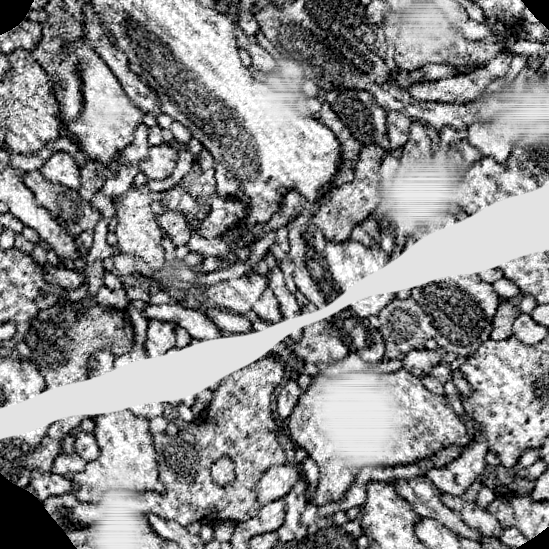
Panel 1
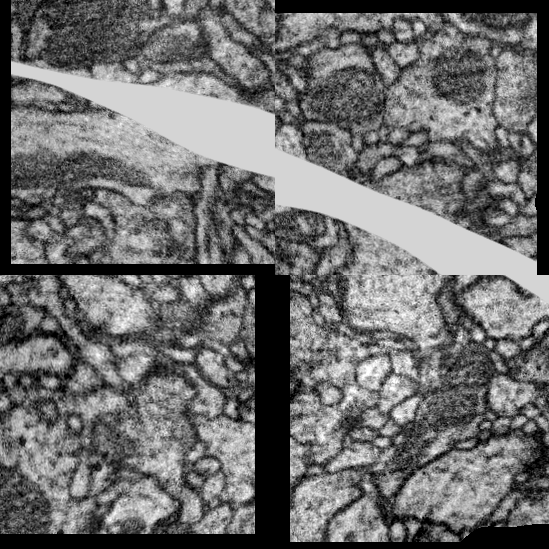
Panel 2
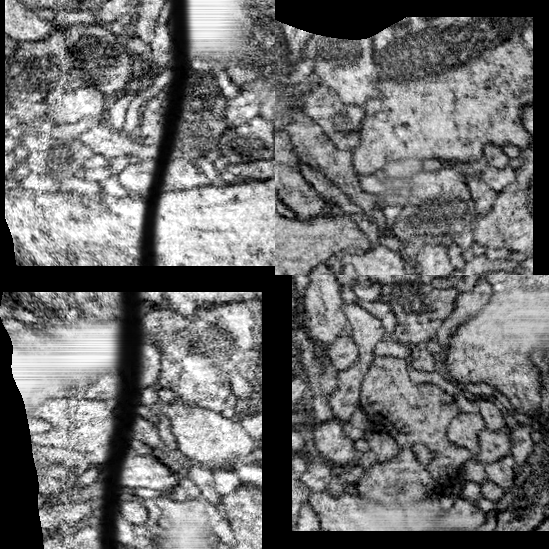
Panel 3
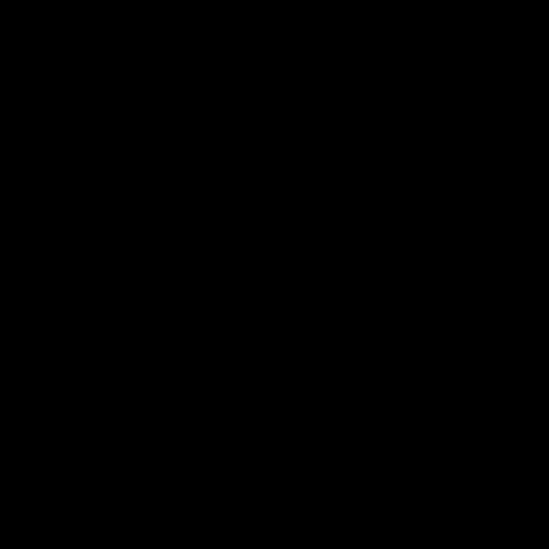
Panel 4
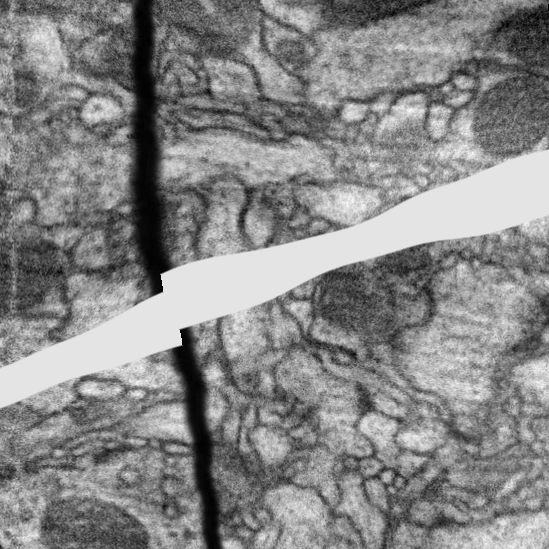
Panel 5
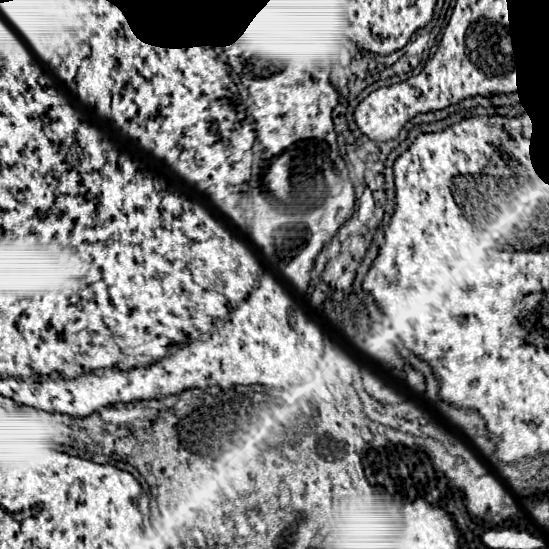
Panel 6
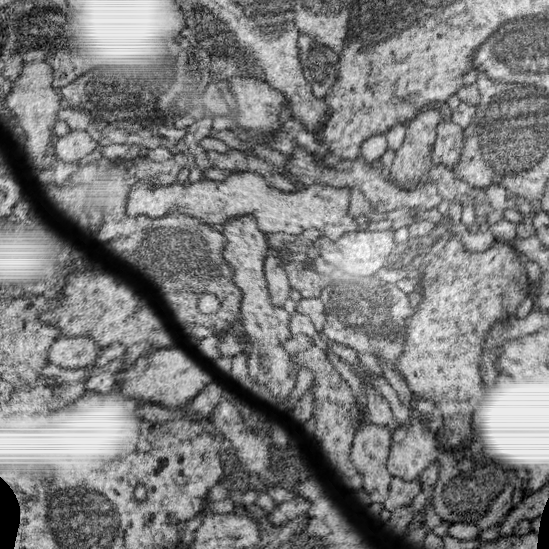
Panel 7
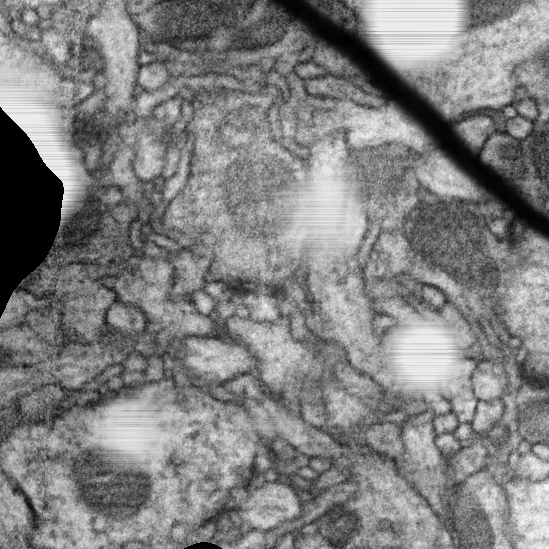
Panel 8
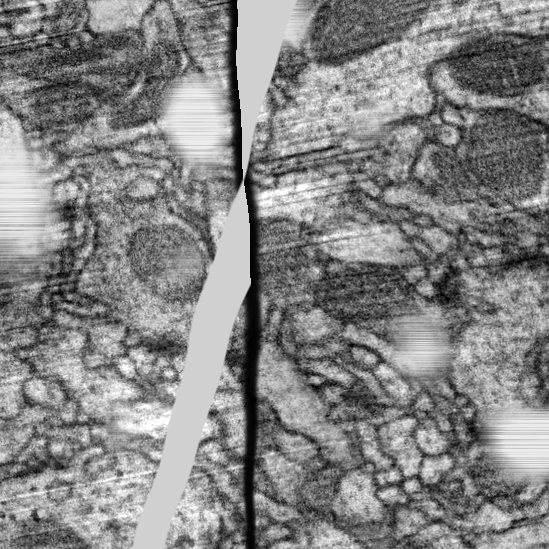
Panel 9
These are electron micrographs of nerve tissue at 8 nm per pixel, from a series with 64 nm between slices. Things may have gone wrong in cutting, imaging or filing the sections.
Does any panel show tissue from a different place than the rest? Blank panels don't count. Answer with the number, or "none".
6

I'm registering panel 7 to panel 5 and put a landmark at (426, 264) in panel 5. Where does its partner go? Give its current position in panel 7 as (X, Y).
(420, 254)

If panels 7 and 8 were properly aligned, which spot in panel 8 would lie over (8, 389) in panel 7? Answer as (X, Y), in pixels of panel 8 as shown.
(63, 342)

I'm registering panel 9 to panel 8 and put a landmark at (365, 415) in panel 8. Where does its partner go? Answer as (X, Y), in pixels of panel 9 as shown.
(299, 471)

